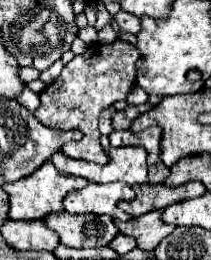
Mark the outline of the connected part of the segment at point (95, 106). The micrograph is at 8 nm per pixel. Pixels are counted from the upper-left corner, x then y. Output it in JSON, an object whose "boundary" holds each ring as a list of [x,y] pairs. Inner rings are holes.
{"boundary":[[[115,41],[115,43],[93,43],[83,55],[73,57],[61,71],[61,75],[41,93],[41,105],[35,111],[35,117],[57,129],[79,129],[83,131],[83,139],[79,143],[63,145],[63,153],[73,159],[103,163],[109,161],[107,153],[99,143],[97,119],[105,107],[111,107],[115,101],[123,99],[135,83],[135,61],[137,49],[131,43]]]}

